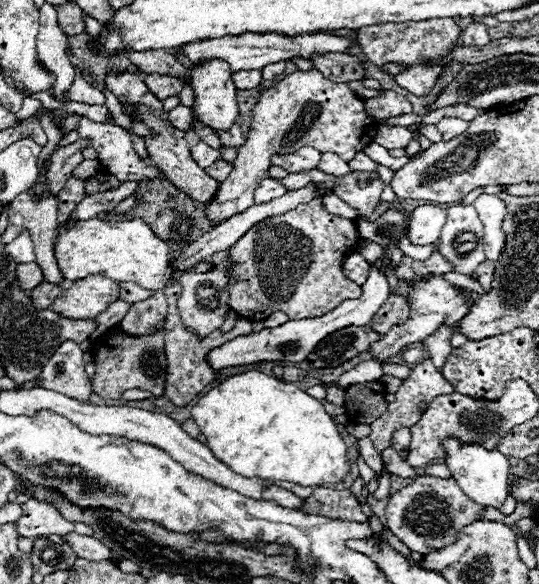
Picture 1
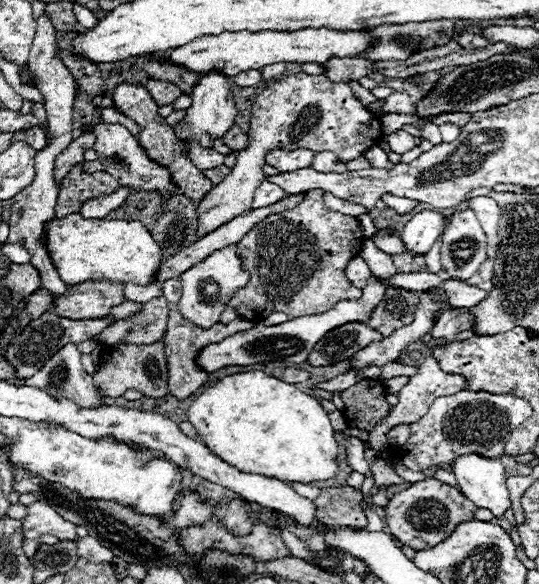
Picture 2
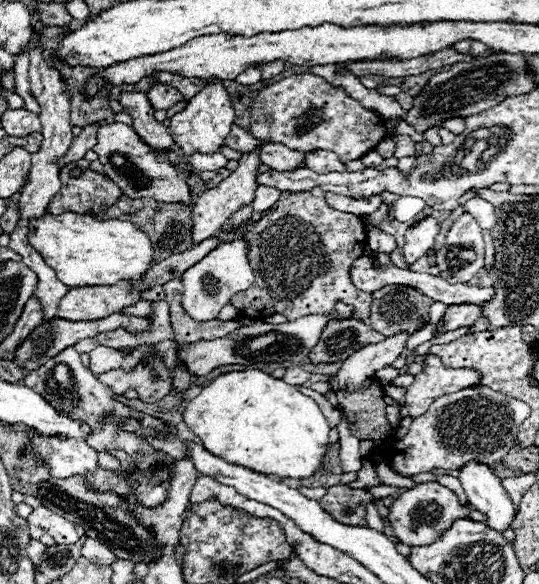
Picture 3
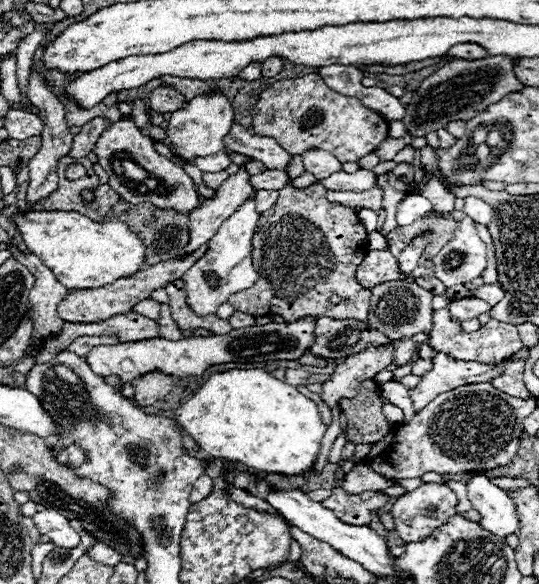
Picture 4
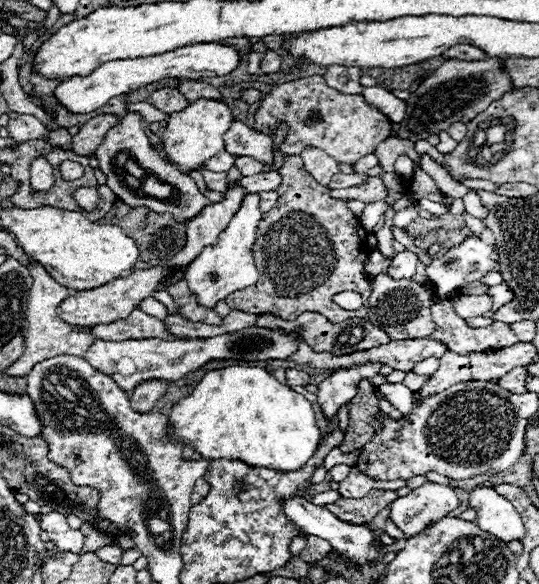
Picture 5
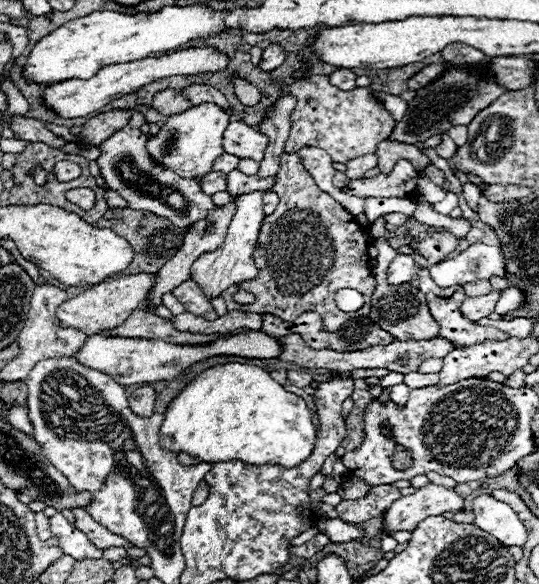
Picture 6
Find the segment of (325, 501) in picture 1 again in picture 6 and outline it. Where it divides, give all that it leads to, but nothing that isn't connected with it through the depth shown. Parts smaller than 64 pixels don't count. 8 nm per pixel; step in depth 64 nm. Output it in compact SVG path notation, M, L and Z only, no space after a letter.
M376 486L370 490L370 494L366 498L358 498L358 500L342 500L336 508L336 512L340 514L340 518L348 524L358 524L358 522L366 522L374 516L380 516L382 512L386 512L390 508L390 504L394 500L400 498L400 490L394 486Z

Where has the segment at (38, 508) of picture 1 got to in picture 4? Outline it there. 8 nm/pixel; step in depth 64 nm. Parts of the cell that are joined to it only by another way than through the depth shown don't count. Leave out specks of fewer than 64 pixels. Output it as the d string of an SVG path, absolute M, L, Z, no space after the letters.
M42 510L34 514L36 528L46 534L60 548L76 548L80 544L80 534L70 528L68 518L56 510Z

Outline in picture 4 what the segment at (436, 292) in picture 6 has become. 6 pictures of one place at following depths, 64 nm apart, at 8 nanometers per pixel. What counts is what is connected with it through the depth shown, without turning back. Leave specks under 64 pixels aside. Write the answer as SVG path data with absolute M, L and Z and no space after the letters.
M448 306L446 308L440 308L440 310L434 310L432 312L432 320L434 320L434 328L430 332L430 344L434 348L440 348L440 352L446 352L450 354L452 358L456 360L480 360L480 362L500 362L508 356L512 356L518 348L522 348L522 342L520 342L520 336L518 336L518 330L516 326L512 324L504 324L504 322L488 322L484 328L468 334L468 332L462 332L462 324L460 322L454 322L450 312L448 312Z

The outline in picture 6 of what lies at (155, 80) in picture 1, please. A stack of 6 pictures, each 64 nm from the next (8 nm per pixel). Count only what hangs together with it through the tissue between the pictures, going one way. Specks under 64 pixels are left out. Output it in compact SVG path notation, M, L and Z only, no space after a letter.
M166 88L154 96L152 108L156 112L160 112L162 116L172 116L172 114L178 114L178 112L192 108L192 104L182 96L182 92L178 92L174 88Z

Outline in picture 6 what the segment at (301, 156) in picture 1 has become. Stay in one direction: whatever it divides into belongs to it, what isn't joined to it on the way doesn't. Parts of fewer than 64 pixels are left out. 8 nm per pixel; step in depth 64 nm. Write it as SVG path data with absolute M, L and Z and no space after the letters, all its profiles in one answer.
M230 122L224 130L224 150L228 154L260 162L264 158L266 146L268 138L244 122Z

